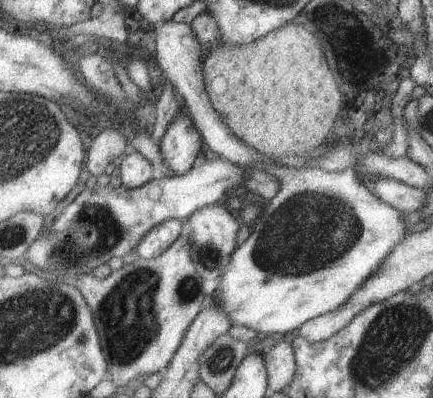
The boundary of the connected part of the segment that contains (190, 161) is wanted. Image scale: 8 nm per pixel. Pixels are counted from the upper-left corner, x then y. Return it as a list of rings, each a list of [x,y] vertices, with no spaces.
[[[185,107],[169,125],[161,144],[172,173],[186,174],[199,164],[203,160],[201,149],[207,147],[203,147],[203,143],[206,143],[205,137],[199,131],[195,117]]]

